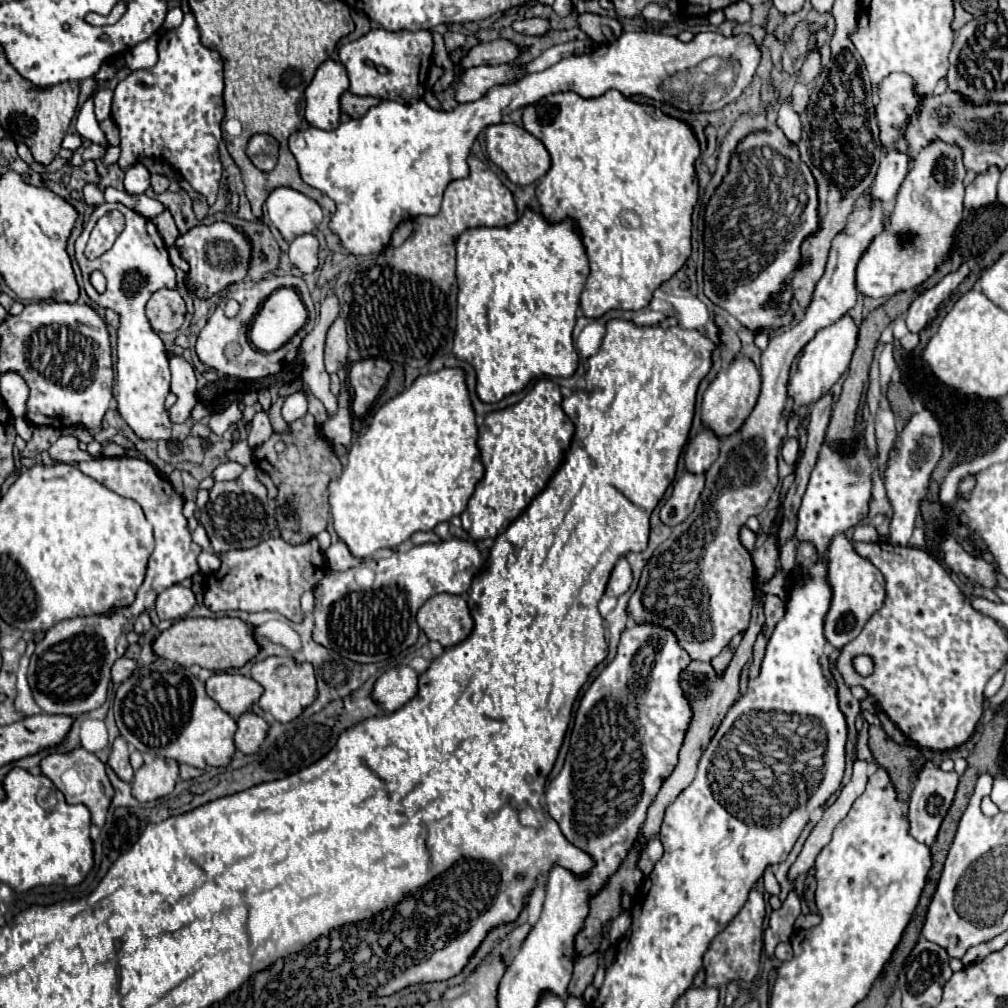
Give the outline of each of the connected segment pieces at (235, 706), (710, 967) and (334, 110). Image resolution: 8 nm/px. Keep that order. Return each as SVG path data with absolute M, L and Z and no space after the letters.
M217 672L207 680L207 694L229 716L241 716L263 694L261 684L243 674Z
M753 888L749 892L747 904L731 920L731 924L713 938L709 950L705 952L705 986L721 988L733 980L751 982L759 974L759 960L763 948L763 918L765 918L763 894Z
M327 58L305 90L305 118L311 126L333 130L339 124L339 96L349 88L349 74L339 60Z

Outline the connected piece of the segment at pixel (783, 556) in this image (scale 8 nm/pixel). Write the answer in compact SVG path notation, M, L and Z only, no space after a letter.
M791 538L780 549L779 566L787 572L792 571L796 562L797 540Z

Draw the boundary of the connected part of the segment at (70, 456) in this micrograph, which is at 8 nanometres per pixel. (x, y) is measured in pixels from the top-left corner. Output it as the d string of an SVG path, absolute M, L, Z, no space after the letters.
M61 436L51 448L49 454L57 462L81 462L81 460L97 460L103 456L91 456L89 452L79 450L79 442L75 436Z

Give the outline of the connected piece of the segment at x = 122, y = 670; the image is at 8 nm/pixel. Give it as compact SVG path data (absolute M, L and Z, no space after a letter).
M119 658L115 664L113 664L113 668L111 668L111 680L115 682L115 684L121 684L123 680L127 680L129 676L131 676L131 672L137 668L137 664L131 660L131 658Z

